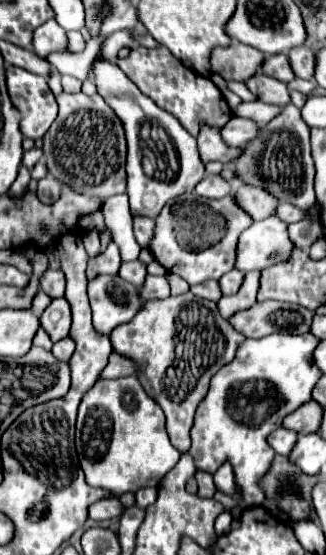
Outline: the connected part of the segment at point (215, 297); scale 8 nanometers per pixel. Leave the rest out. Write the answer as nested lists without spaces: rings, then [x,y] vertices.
[[[205,281],[201,285],[195,285],[195,287],[191,287],[191,293],[195,293],[197,297],[203,297],[203,299],[211,299],[211,301],[219,301],[223,295],[217,281]]]

